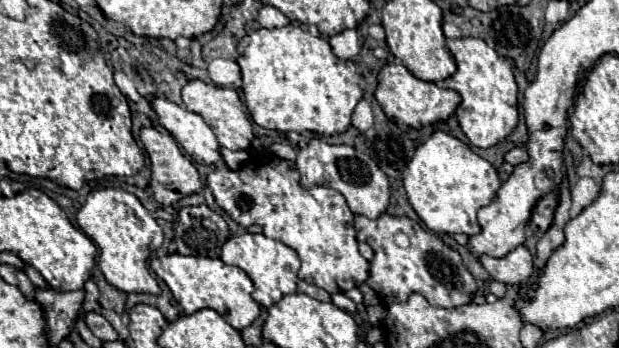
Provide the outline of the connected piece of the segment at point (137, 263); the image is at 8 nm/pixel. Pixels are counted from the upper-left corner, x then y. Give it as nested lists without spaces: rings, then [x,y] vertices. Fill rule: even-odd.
[[[121,188],[93,190],[87,202],[77,212],[77,222],[83,232],[99,248],[99,268],[107,282],[123,292],[159,294],[159,284],[149,272],[149,258],[163,242],[163,230],[151,212],[139,202],[137,196]]]

